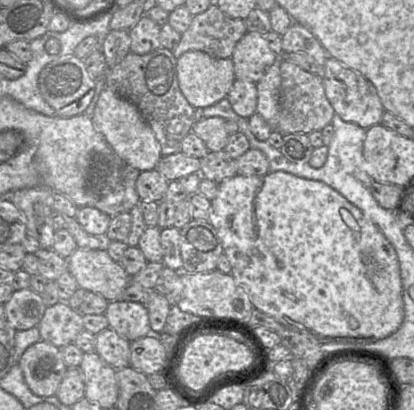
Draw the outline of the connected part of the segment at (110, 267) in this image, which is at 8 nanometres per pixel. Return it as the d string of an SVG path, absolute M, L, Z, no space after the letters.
M77 248L67 259L67 270L80 288L99 294L109 302L118 300L131 282L131 277L121 263L113 260L105 248Z

